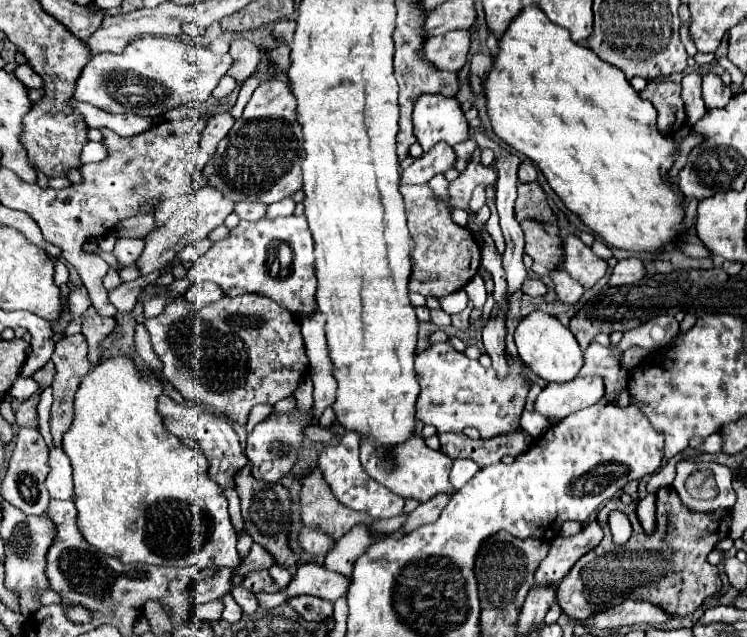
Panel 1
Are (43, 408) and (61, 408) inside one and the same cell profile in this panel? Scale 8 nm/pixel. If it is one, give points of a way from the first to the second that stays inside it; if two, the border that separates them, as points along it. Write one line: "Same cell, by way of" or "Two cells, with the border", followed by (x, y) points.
Two cells, with the border (51, 387), (52, 395), (54, 396), (54, 403), (52, 403), (52, 409), (50, 409), (50, 433), (52, 433), (52, 437), (54, 438), (54, 446)

